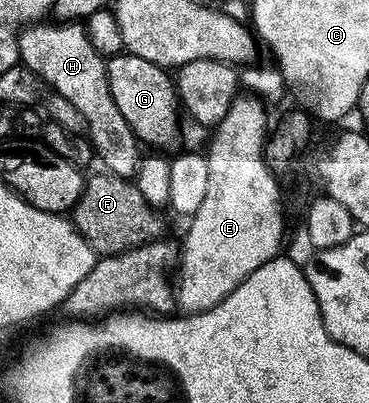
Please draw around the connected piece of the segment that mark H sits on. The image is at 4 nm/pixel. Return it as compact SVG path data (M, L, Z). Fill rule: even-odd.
M30 24L18 35L18 56L21 65L31 69L42 78L53 93L72 102L77 111L84 114L85 133L94 148L97 161L103 162L111 174L133 179L138 173L140 143L129 127L128 121L120 114L115 100L109 92L106 79L106 63L103 55L98 55L96 47L90 43L82 24Z

